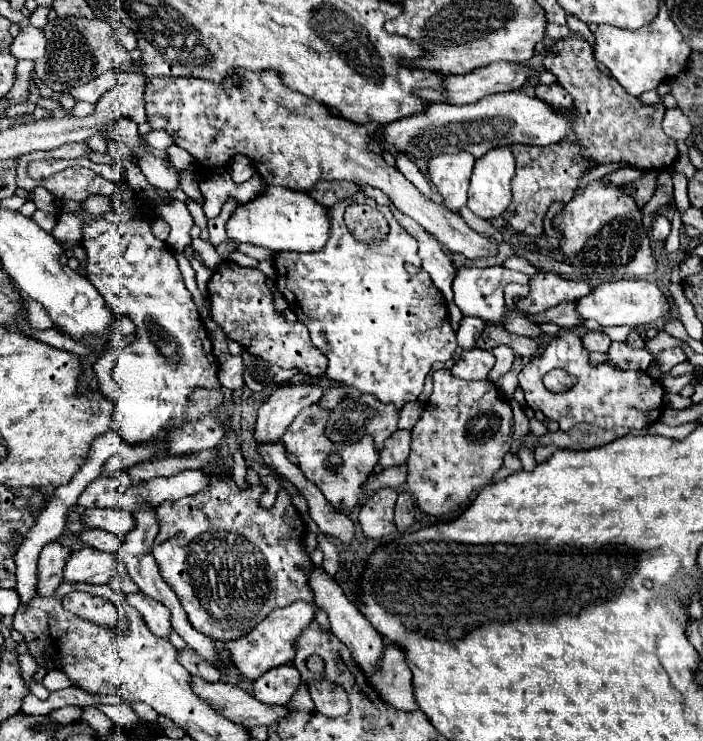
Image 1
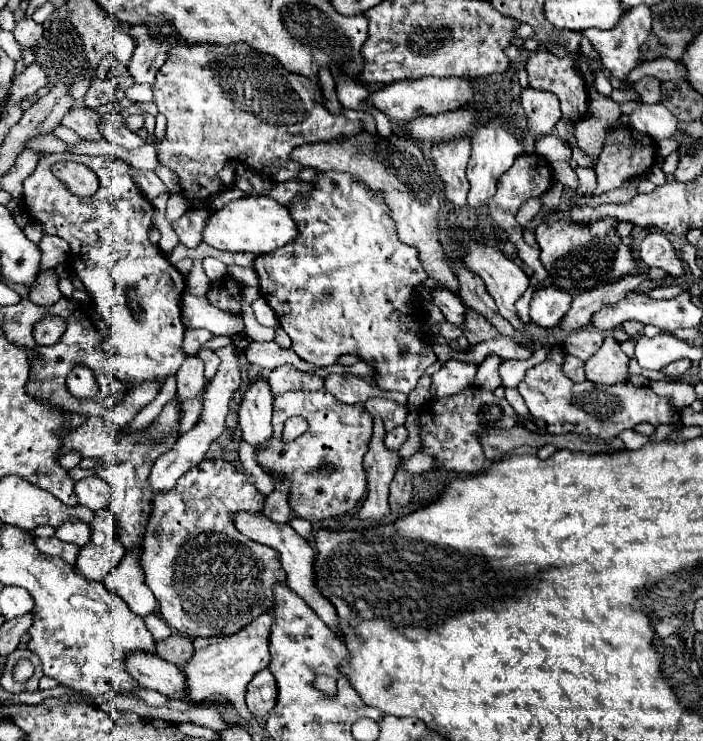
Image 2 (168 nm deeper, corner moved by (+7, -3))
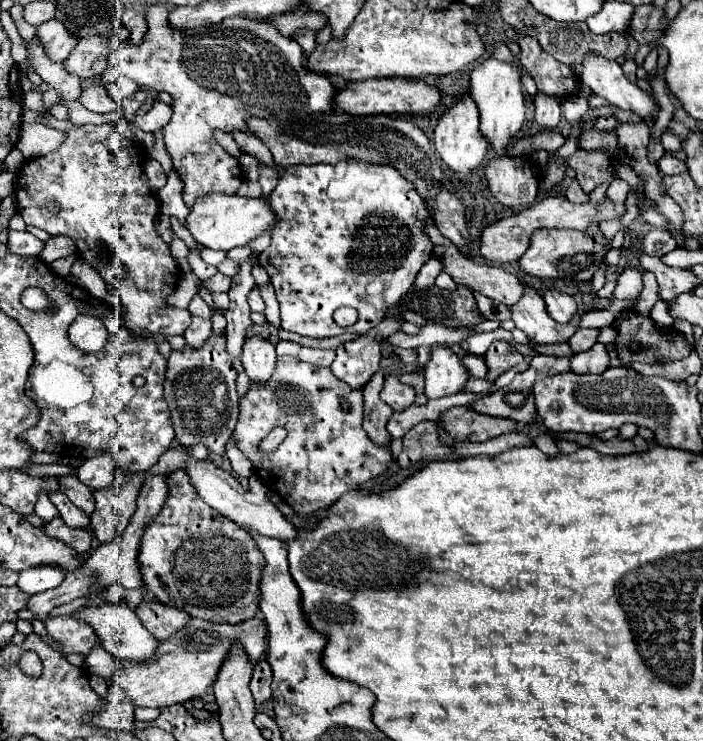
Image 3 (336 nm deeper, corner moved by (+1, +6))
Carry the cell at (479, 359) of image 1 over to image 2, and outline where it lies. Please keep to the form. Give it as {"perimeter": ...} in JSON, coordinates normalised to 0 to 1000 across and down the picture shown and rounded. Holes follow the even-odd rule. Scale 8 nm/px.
{"perimeter":[[[639,484],[627,501],[622,501],[613,511],[613,536],[630,536],[630,533],[647,533],[661,522],[670,522],[679,506],[679,490],[664,490],[653,484]]]}

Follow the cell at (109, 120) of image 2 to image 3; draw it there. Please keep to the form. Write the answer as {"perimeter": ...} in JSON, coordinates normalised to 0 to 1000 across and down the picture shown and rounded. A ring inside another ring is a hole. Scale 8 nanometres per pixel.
{"perimeter":[[[129,113],[129,116],[118,119],[112,138],[115,138],[124,148],[141,151],[141,154],[169,148],[166,140],[155,132],[155,124],[149,121],[149,116],[141,116],[141,113]]]}

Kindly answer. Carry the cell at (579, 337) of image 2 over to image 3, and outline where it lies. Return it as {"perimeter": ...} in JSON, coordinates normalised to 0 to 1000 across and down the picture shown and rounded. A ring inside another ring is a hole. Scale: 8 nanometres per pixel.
{"perimeter":[[[824,443],[824,445],[809,456],[812,472],[815,472],[818,478],[838,472],[838,470],[849,462],[849,451],[852,451],[852,445],[846,445],[846,443]]]}

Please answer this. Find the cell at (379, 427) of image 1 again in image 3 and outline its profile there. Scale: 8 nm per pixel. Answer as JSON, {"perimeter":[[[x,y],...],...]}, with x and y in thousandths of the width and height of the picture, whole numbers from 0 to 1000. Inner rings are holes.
{"perimeter":[[[553,507],[545,518],[545,526],[542,526],[542,540],[548,545],[553,545],[562,556],[568,553],[576,553],[587,545],[590,540],[590,529],[585,521],[573,518],[565,507]]]}

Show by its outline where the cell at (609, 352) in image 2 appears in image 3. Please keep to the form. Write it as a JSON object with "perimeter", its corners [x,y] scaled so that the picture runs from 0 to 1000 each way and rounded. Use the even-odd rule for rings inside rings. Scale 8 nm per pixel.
{"perimeter":[[[846,464],[835,475],[824,475],[812,483],[809,499],[818,505],[855,505],[863,499],[866,478],[858,464]]]}

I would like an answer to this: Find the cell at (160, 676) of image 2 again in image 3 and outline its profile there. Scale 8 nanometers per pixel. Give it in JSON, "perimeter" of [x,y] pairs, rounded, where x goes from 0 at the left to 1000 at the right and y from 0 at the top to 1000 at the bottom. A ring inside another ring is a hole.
{"perimeter":[[[178,812],[147,815],[147,818],[124,818],[124,821],[104,826],[104,831],[110,831],[112,839],[127,842],[135,850],[138,861],[144,864],[147,874],[152,874],[166,888],[206,891],[206,888],[218,885],[218,877],[223,874],[223,861],[218,856],[212,856],[212,850],[206,850],[206,845],[201,845],[195,829]]]}

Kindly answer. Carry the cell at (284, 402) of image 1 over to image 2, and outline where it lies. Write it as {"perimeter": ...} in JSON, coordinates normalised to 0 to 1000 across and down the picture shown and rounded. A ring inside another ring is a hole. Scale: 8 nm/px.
{"perimeter":[[[403,493],[383,503],[383,522],[388,536],[397,536],[408,528],[454,528],[459,525],[459,511],[451,506],[440,506],[434,501],[417,498],[411,493]]]}

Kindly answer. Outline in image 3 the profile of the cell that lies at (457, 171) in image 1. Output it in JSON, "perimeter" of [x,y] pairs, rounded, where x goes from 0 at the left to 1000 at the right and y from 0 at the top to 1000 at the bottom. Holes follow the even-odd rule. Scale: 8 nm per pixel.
{"perimeter":[[[661,124],[642,146],[633,148],[633,154],[624,159],[624,167],[619,170],[616,184],[619,184],[616,186],[619,200],[624,202],[630,219],[642,229],[656,232],[656,235],[667,235],[670,229],[676,229],[696,205],[696,192],[690,192],[690,186],[681,175],[681,148],[667,124]]]}

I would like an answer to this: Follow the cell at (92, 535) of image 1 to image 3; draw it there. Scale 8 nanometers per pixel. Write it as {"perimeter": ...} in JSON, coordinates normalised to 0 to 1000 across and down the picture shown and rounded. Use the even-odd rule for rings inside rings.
{"perimeter":[[[87,661],[73,664],[70,672],[78,680],[78,686],[84,688],[84,696],[92,702],[95,710],[110,710],[110,713],[124,713],[127,710],[124,694],[118,694],[118,688],[112,688],[110,683],[104,683],[104,677]]]}

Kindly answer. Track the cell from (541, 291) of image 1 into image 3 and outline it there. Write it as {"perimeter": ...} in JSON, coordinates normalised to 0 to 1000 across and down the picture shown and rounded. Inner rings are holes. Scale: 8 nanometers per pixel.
{"perimeter":[[[778,391],[778,394],[772,394],[772,405],[778,410],[781,426],[795,437],[807,437],[821,421],[821,410],[809,397],[801,397],[792,391]]]}

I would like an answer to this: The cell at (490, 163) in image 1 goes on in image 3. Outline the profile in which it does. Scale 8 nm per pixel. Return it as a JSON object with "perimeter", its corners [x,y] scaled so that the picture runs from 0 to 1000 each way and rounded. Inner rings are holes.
{"perimeter":[[[693,78],[667,100],[667,121],[684,151],[684,178],[707,211],[718,211],[735,175],[747,165],[747,138],[741,121],[741,94],[724,84]]]}

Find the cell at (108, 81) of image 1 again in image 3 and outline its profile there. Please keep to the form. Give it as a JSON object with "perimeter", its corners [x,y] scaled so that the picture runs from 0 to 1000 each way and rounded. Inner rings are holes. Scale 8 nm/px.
{"perimeter":[[[169,105],[166,111],[155,113],[152,121],[155,121],[158,132],[169,140],[169,138],[175,138],[175,135],[186,135],[189,127],[198,121],[198,116],[195,116],[195,111],[189,111],[189,108],[183,108],[183,105]]]}

